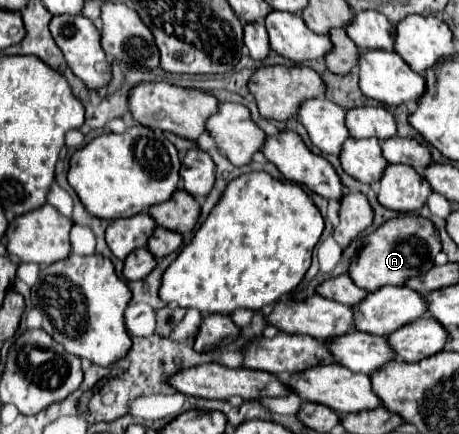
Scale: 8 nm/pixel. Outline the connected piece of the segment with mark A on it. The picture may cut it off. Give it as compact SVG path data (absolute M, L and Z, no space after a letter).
M400 215L384 223L372 235L364 239L364 247L350 265L352 281L366 289L378 291L384 285L406 285L408 279L426 275L434 267L434 257L442 251L442 243L436 239L434 225L418 215Z

